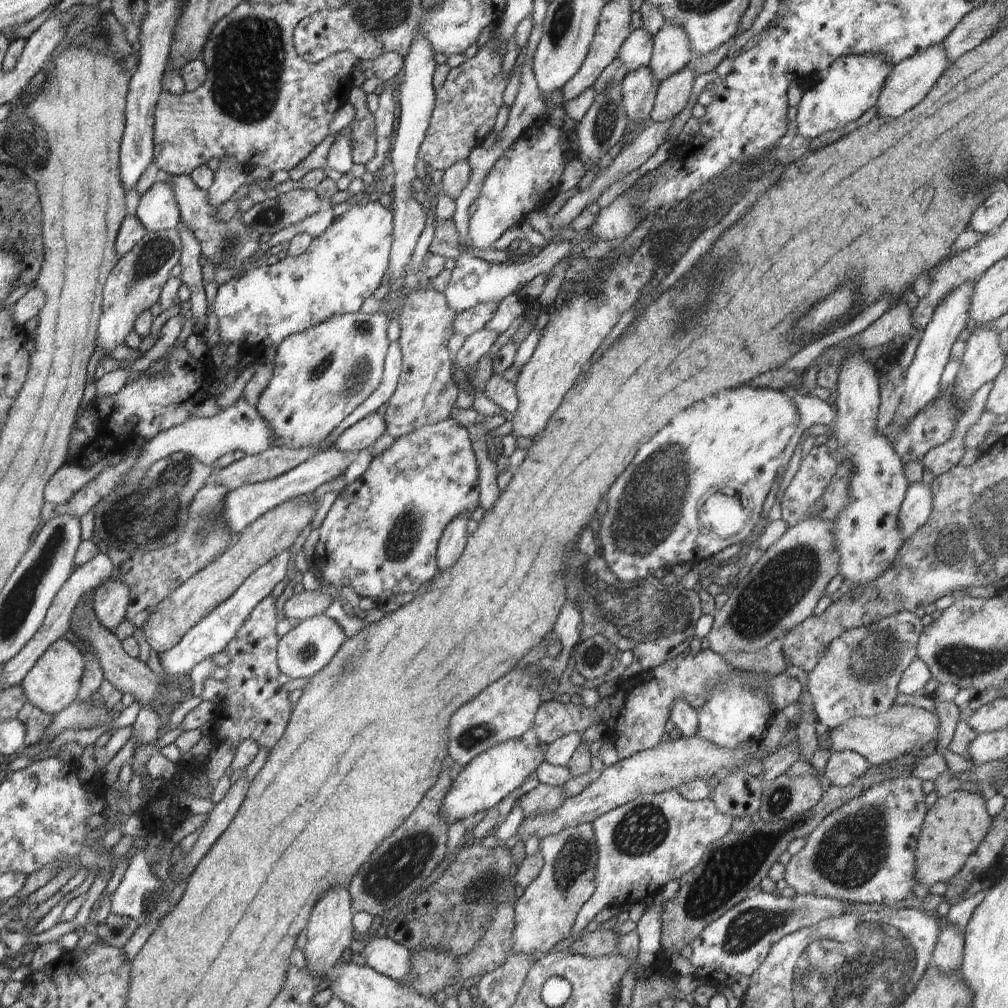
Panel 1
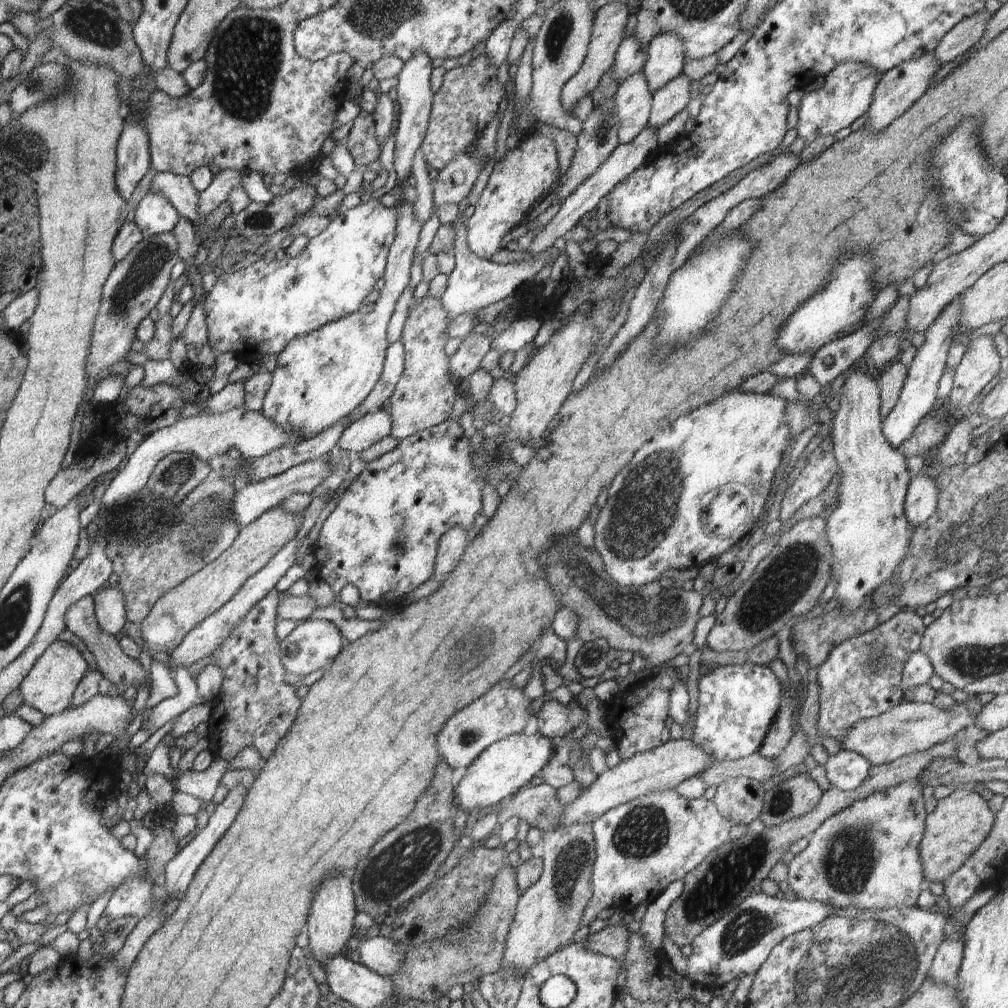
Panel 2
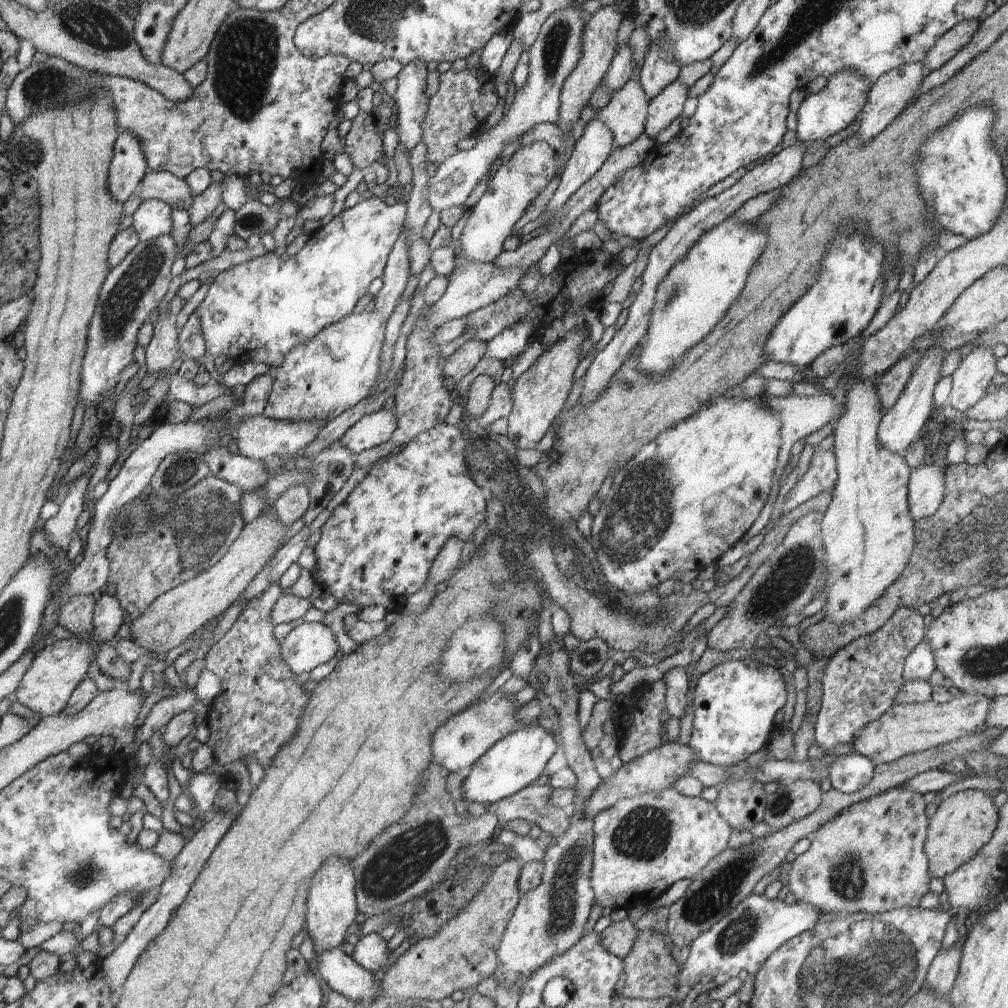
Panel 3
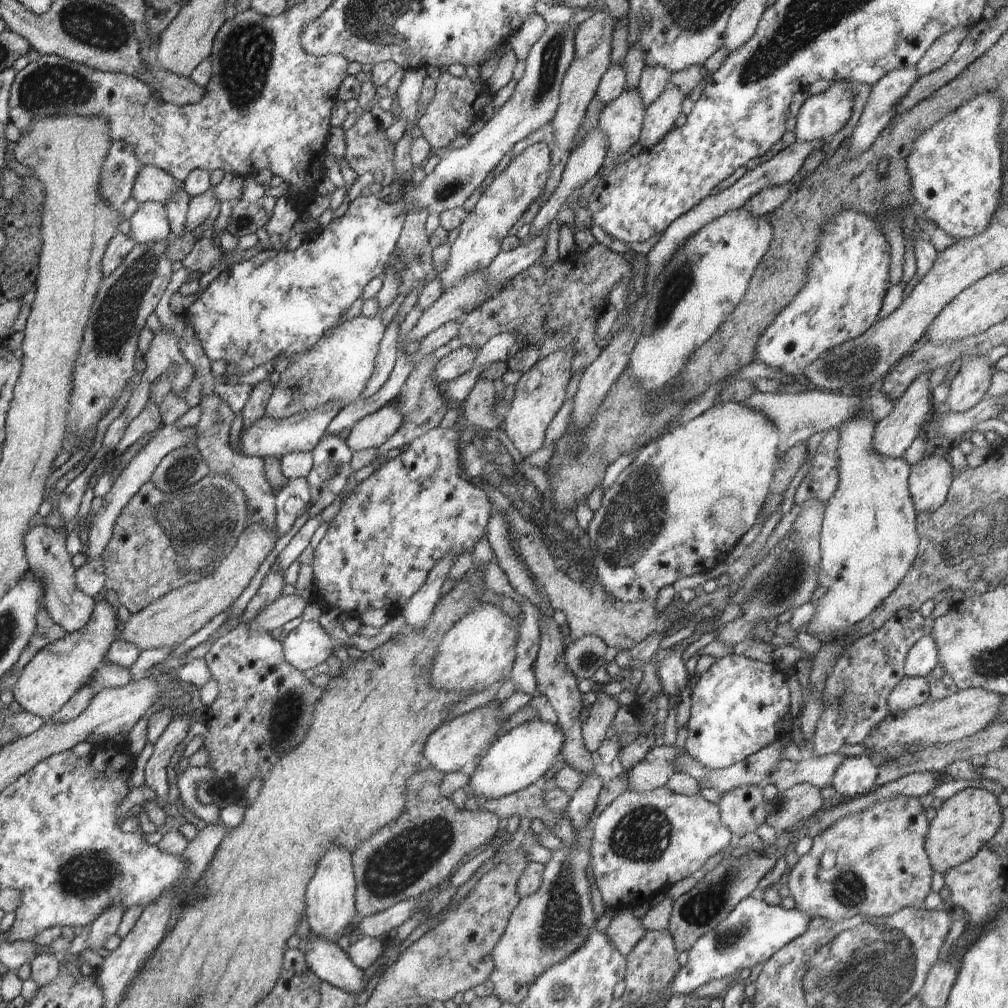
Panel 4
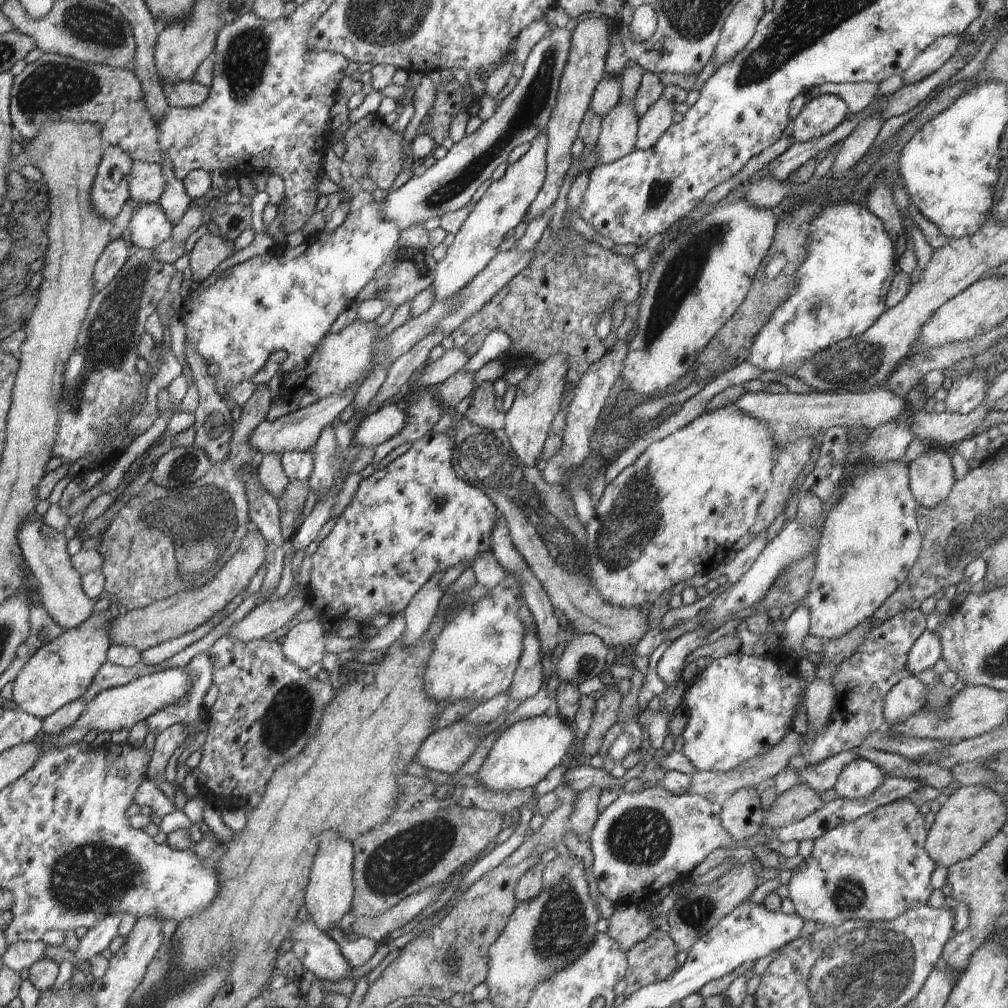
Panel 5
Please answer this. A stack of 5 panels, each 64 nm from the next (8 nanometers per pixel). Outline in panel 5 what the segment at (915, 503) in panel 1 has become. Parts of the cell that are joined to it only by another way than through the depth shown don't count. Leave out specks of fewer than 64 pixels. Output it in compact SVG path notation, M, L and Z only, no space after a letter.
M933 447L908 464L909 487L918 506L936 508L954 482L955 472L947 448Z

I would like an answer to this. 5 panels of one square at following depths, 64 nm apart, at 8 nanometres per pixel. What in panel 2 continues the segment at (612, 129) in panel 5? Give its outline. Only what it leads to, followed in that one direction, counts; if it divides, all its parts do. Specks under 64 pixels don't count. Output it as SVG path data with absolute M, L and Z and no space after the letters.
M642 70L620 83L614 95L614 116L618 118L618 143L632 142L649 123L653 93Z

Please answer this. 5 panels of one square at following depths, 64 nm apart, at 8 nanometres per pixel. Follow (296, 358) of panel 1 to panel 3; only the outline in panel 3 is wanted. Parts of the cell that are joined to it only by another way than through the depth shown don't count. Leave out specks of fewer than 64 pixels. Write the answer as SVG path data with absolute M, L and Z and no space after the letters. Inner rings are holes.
M414 60L404 65L397 76L397 89L393 97L398 104L396 132L399 136L399 147L406 148L408 154L422 140L422 122L429 110L429 97L426 96L428 73L426 62ZM402 226L394 248L390 251L382 273L384 285L375 296L376 308L372 312L352 313L318 332L312 340L294 346L282 364L277 367L263 415L282 422L296 420L322 420L332 422L344 414L348 408L356 406L371 396L380 372L380 354L388 319L398 298L410 278L410 250L408 250L408 230Z

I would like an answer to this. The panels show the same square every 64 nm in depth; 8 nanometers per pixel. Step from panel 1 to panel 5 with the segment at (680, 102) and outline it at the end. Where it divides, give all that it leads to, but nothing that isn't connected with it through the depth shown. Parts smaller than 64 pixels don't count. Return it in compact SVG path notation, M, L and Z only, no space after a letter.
M661 97L652 104L640 117L636 137L636 149L651 149L664 136L664 132L672 126L674 112L676 112L674 110L674 102L664 97Z

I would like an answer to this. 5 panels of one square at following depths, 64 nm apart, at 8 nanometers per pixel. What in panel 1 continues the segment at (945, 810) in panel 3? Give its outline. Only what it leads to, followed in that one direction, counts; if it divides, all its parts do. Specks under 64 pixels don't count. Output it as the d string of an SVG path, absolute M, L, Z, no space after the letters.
M958 789L946 796L937 797L934 806L927 808L914 852L916 882L931 887L937 882L946 882L955 877L968 857L976 852L992 823L993 817L986 811L986 803L977 793Z

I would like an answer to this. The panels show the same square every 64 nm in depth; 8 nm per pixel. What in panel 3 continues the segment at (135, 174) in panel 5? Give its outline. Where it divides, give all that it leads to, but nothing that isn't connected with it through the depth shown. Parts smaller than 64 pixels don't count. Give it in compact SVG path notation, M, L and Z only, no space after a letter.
M168 171L146 172L137 190L142 201L148 199L162 200L172 208L180 208L190 212L194 194L190 192L184 178L178 178Z

